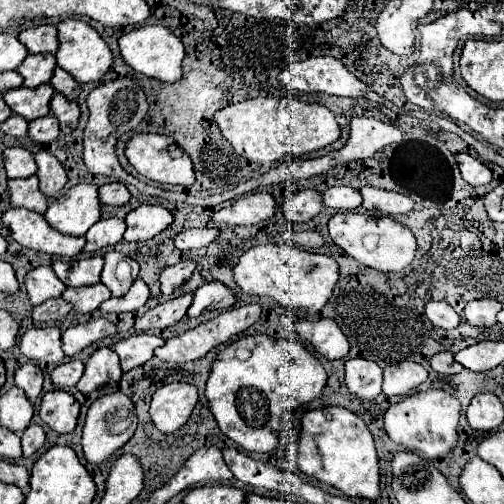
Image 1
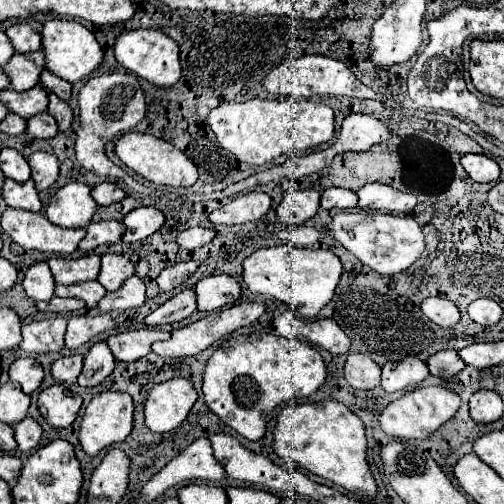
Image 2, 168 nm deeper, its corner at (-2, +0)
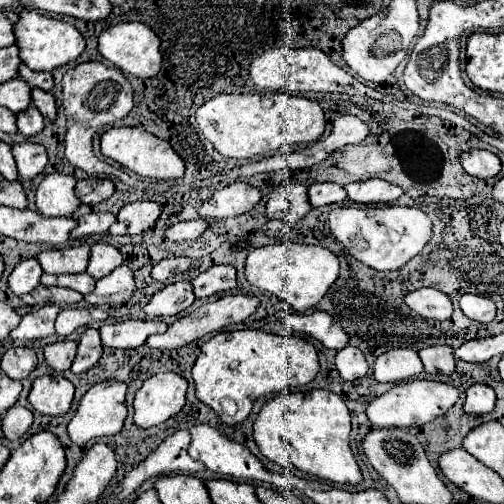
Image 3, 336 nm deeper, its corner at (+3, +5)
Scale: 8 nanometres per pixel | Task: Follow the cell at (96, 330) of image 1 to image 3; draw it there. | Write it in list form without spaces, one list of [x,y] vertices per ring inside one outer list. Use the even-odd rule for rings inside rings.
[[[64,309],[56,319],[56,333],[60,337],[68,337],[80,327],[88,327],[94,321],[90,309]]]

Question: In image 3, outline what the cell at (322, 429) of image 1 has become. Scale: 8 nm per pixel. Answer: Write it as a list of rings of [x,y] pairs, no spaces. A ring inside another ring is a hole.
[[[312,389],[312,391],[288,391],[278,397],[272,397],[264,407],[260,409],[258,417],[252,425],[252,437],[264,457],[278,463],[280,467],[294,467],[308,475],[316,475],[320,479],[328,479],[338,485],[358,485],[362,481],[362,473],[358,469],[358,463],[350,451],[348,435],[350,435],[350,411],[340,395],[328,391],[328,389]]]

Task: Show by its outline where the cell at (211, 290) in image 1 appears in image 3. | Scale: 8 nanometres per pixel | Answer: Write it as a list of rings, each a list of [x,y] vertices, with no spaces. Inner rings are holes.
[[[214,265],[208,271],[200,273],[194,281],[196,299],[204,299],[222,291],[236,289],[236,269],[232,265]]]

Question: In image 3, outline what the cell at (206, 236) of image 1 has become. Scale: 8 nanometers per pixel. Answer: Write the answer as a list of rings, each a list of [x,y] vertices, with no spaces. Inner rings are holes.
[[[196,219],[196,221],[182,221],[182,223],[174,223],[166,229],[166,237],[170,241],[188,241],[188,239],[196,239],[204,233],[204,229],[208,227],[208,223],[204,219]]]

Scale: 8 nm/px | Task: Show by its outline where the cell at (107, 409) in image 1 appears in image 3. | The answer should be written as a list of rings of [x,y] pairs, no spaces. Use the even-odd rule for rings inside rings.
[[[106,379],[106,381],[100,381],[96,385],[92,385],[86,395],[82,397],[72,421],[68,423],[68,435],[70,439],[84,447],[90,439],[96,439],[96,437],[110,437],[110,435],[116,435],[120,433],[122,425],[124,425],[124,419],[126,419],[126,383],[122,381],[116,381],[116,379]]]

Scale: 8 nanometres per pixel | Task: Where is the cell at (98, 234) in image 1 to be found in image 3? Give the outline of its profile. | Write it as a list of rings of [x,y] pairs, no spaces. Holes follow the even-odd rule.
[[[88,213],[78,217],[78,225],[72,229],[72,237],[86,237],[94,233],[106,233],[116,223],[112,213]]]

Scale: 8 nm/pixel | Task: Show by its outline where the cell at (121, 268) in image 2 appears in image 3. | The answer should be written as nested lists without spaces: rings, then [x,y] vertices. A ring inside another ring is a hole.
[[[94,243],[90,249],[90,263],[88,263],[88,273],[94,279],[102,279],[108,273],[112,273],[116,267],[120,267],[124,263],[122,253],[108,245],[108,243]]]

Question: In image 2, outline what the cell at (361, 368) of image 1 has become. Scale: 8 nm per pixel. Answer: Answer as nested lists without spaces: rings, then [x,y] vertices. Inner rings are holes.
[[[349,354],[345,362],[345,378],[357,390],[373,390],[381,382],[381,368],[365,354]]]

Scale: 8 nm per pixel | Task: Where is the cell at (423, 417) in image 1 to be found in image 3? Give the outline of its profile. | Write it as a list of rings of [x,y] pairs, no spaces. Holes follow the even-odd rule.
[[[414,379],[408,383],[394,385],[390,391],[376,397],[366,407],[366,415],[376,427],[412,427],[412,425],[424,425],[428,421],[434,421],[436,417],[444,415],[456,401],[458,401],[456,387],[440,381]]]

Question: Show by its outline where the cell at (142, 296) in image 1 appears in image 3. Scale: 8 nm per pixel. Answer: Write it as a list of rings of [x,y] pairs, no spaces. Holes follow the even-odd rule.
[[[120,265],[110,275],[96,281],[92,293],[84,295],[84,301],[90,305],[116,305],[126,303],[134,291],[134,277],[128,265]]]

